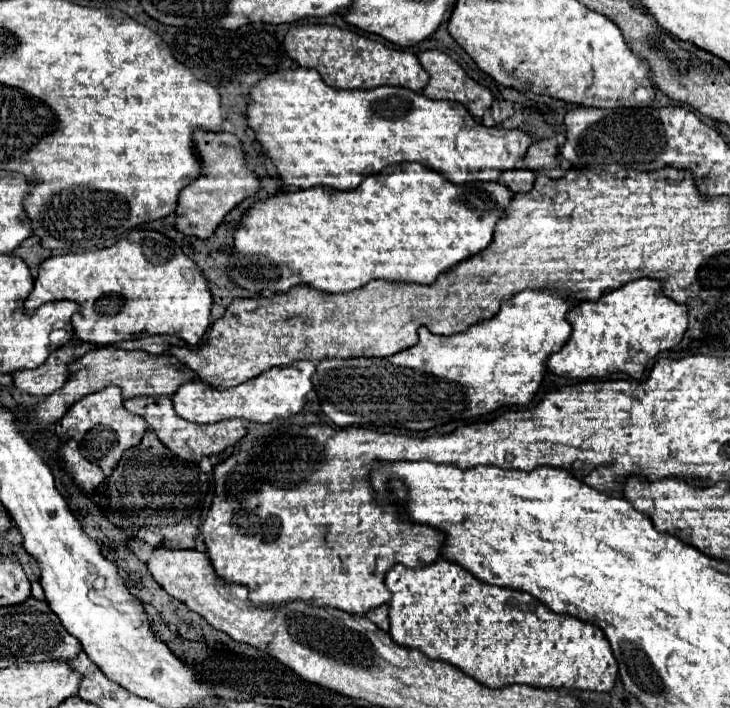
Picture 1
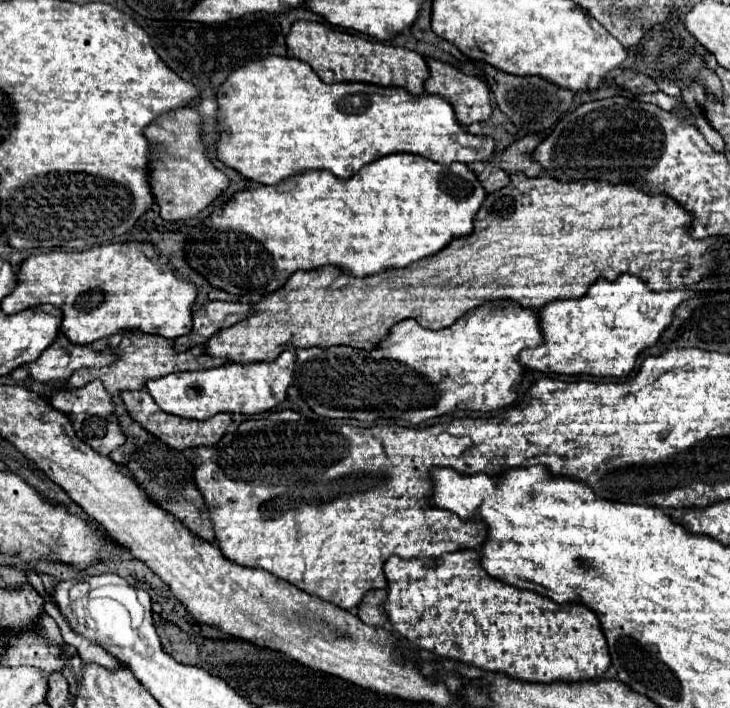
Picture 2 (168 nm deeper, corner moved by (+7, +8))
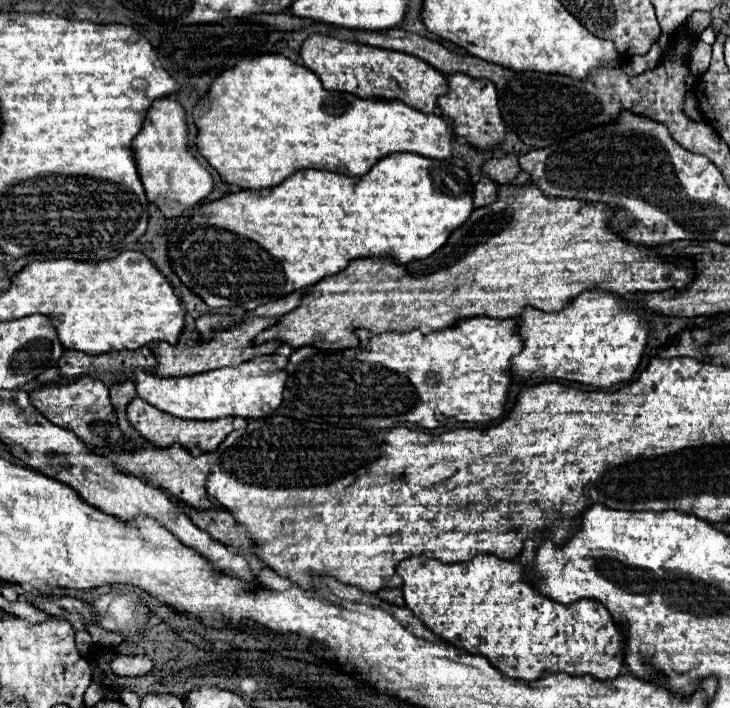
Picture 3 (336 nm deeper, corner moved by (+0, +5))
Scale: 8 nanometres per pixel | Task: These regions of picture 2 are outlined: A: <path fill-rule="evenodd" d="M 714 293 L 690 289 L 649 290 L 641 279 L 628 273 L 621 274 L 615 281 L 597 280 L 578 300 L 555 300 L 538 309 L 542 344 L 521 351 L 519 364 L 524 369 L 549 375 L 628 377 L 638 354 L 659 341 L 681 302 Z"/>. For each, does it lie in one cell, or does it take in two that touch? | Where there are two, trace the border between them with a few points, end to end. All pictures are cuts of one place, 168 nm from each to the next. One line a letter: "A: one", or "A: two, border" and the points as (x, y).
A: one

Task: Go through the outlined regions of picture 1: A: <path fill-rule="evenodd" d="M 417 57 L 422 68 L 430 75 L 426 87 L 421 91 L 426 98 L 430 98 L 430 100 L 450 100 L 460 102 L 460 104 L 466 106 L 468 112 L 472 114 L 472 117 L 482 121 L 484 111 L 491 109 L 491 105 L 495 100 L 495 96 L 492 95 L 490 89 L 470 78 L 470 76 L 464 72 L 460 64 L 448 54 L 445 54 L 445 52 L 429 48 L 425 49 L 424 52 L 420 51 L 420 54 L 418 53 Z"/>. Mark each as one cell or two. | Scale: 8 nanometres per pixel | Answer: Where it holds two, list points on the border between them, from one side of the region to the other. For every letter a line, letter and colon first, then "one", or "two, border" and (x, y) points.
A: one

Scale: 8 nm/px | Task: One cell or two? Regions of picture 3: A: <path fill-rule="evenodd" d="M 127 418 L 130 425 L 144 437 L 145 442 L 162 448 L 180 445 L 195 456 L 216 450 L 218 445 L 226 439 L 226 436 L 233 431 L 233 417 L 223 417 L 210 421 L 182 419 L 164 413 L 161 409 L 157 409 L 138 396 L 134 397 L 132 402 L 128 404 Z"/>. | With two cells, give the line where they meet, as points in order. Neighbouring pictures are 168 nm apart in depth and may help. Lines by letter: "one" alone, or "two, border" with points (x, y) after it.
A: one

